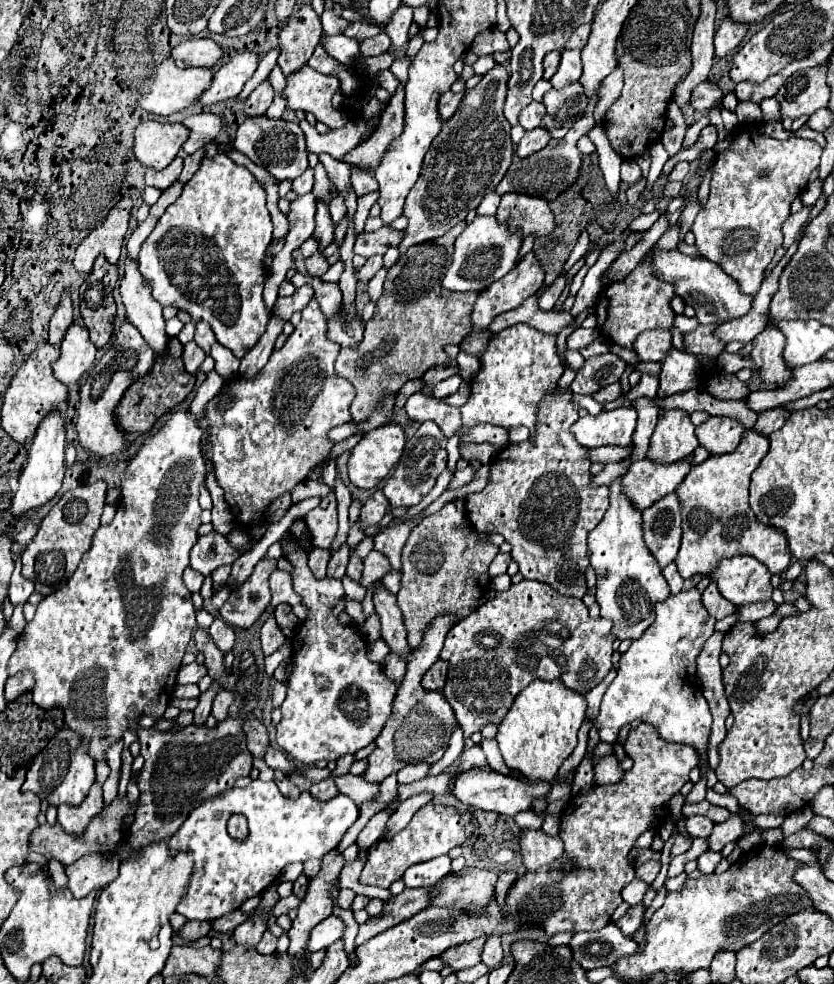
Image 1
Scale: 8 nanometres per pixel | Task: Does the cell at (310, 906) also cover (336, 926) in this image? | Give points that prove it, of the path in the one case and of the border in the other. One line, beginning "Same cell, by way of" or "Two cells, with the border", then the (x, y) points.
Two cells, with the border (308, 955), (306, 949), (308, 948), (310, 933), (313, 931), (313, 928), (329, 918), (329, 916), (334, 915)

